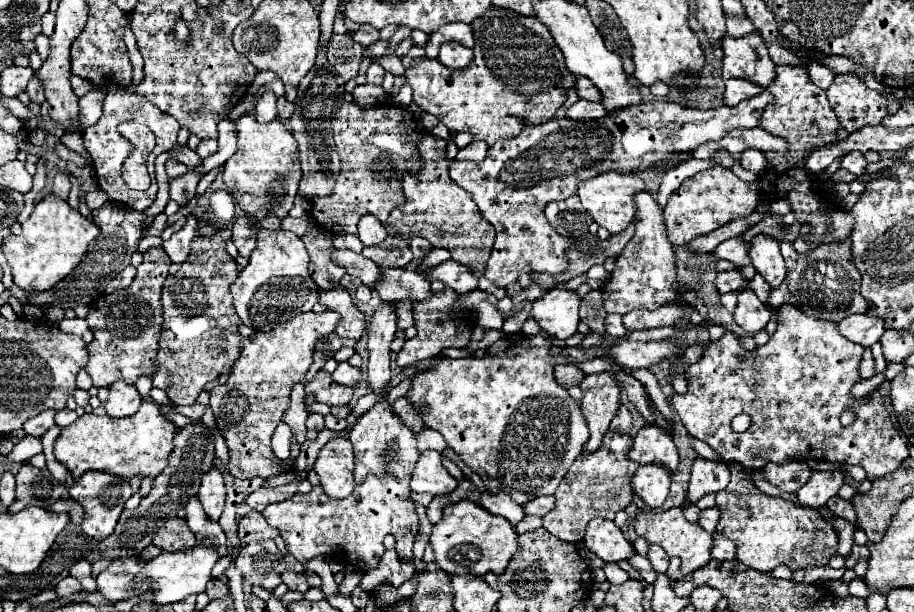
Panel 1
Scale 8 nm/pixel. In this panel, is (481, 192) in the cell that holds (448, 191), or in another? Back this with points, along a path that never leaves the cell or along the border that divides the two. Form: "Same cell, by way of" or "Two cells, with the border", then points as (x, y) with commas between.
Two cells, with the border (451, 161), (451, 164), (448, 166), (449, 177), (460, 188), (471, 194), (472, 200), (479, 208), (479, 213), (495, 228), (495, 242), (484, 272)

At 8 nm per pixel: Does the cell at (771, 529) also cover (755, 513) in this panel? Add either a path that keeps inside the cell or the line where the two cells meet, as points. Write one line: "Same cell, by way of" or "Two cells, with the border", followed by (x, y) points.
Same cell, by way of (762, 521)

